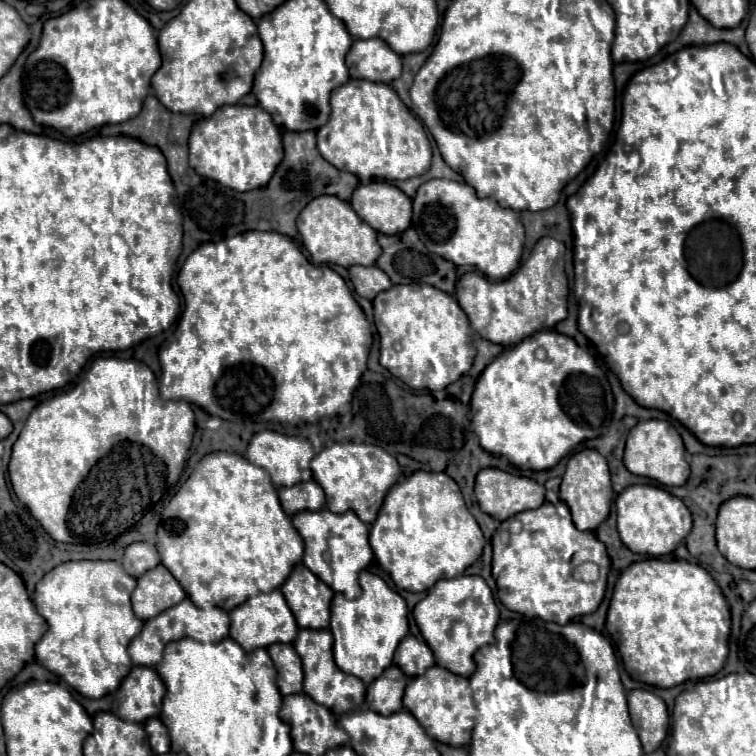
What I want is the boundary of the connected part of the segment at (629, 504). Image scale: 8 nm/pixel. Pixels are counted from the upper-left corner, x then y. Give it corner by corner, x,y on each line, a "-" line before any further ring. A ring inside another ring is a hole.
629,485
623,493
617,495
615,501
617,509
617,529
621,529
621,541
633,551
641,555
669,555
675,547
689,535
691,531
691,513
681,499
675,495
655,487
655,485

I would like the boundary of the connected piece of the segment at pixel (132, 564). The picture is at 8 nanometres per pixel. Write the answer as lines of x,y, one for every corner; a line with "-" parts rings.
131,543
125,549
125,555
121,559
125,571
131,577
139,577
145,571
149,571
151,567
159,565
159,553
157,547
153,543

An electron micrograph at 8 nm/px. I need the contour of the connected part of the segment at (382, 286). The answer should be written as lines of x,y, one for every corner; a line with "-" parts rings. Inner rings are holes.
349,267
349,279
353,283
353,289
367,299
375,299
377,293
389,289
393,283
387,279
385,271
379,271
379,267

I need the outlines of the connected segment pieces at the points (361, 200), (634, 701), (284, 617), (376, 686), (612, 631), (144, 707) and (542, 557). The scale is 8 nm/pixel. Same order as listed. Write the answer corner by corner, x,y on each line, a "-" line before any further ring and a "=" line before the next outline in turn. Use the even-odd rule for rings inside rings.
387,181
359,185
349,203
379,233
397,235
411,225
411,199
=
633,689
627,693
627,705
643,751
653,753
667,737
669,713
665,701
651,691
=
279,589
249,597
243,605
235,607
229,615
231,615
229,637
235,639
245,651
253,651
257,647
269,647
271,643
293,643
299,631
295,617
291,615
291,609
287,607
283,593
=
391,665
383,671
381,677
377,677
369,685
369,707
381,715
391,715
395,711
401,711
403,703
403,691
407,685
407,675
399,671
399,667
=
651,557
629,565
617,579
605,631
635,681
667,689
715,675
729,653
729,627
727,601
703,567
683,559
=
133,667
114,693
111,711
121,719
143,723
159,715
163,695
163,681
151,667
=
563,501
556,504
545,502
537,509
521,511
510,517
501,523
491,544
494,546
492,547
492,576
496,580
497,597
507,609
517,611
525,617
539,617
539,619
547,619
547,621
563,625
573,621
575,617
593,613
599,607
607,585
609,555
605,553
605,545
601,541
597,547
597,537
593,531
575,529
569,508
-
589,568
595,568
591,571
594,572
592,575
601,573
599,581
583,583
583,579
586,578
583,574
587,573

